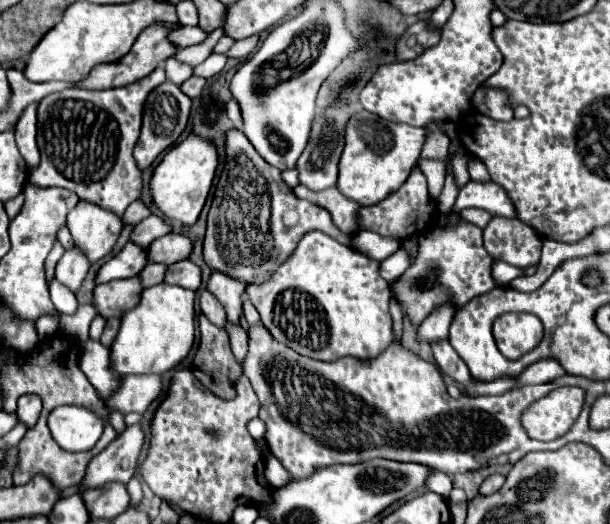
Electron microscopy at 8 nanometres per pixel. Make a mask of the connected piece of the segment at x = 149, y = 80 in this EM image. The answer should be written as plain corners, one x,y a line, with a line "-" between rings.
156,68
150,76
110,90
82,90
70,88
56,94
50,94
40,100
38,104
38,148
40,148
40,166
30,172
28,182
38,184
42,188
60,186
74,190
80,200
96,204
104,210
114,212
120,220
124,210
140,198
142,192
142,172
136,168
132,158
132,148
140,136
140,122
142,122
142,108
148,94
166,80
162,68

